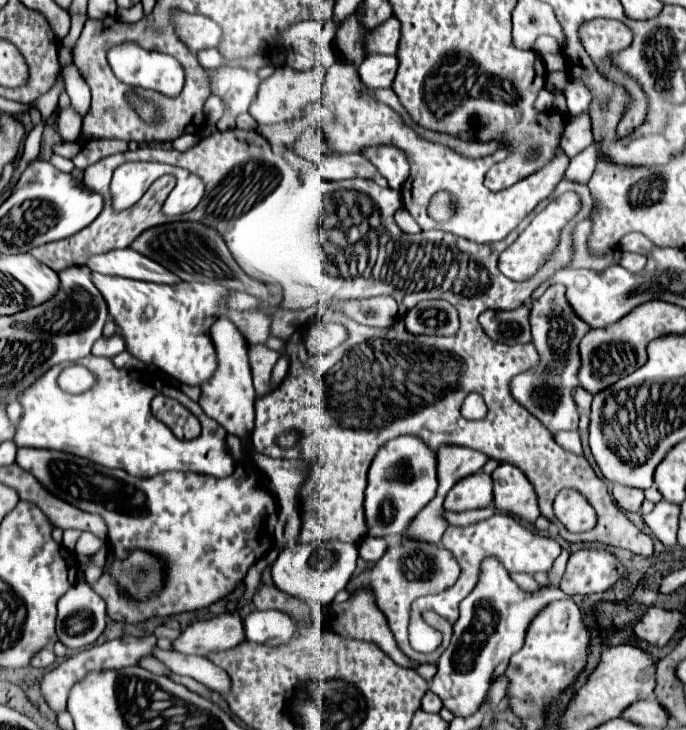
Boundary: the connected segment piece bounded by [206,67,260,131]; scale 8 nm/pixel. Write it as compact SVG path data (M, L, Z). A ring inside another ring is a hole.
M232 67L206 69L206 73L212 95L220 97L226 105L226 113L220 117L218 129L234 129L236 115L248 111L248 103L252 103L252 95L256 95L260 79L256 73Z

